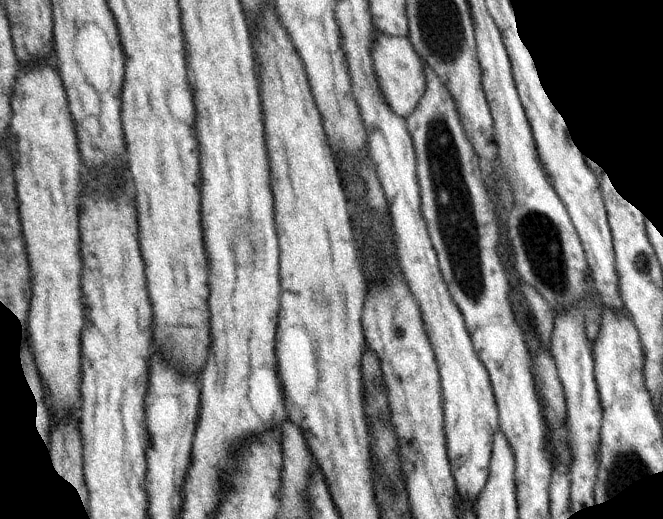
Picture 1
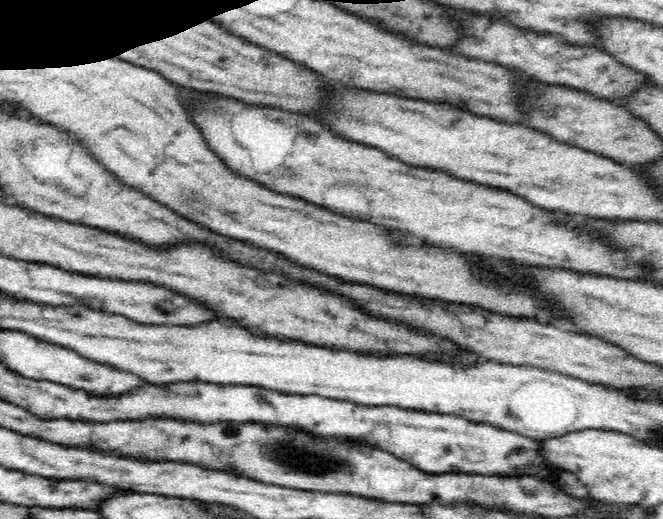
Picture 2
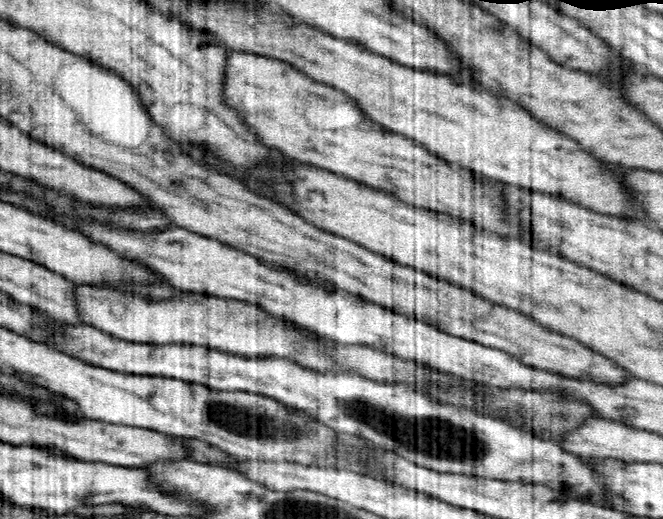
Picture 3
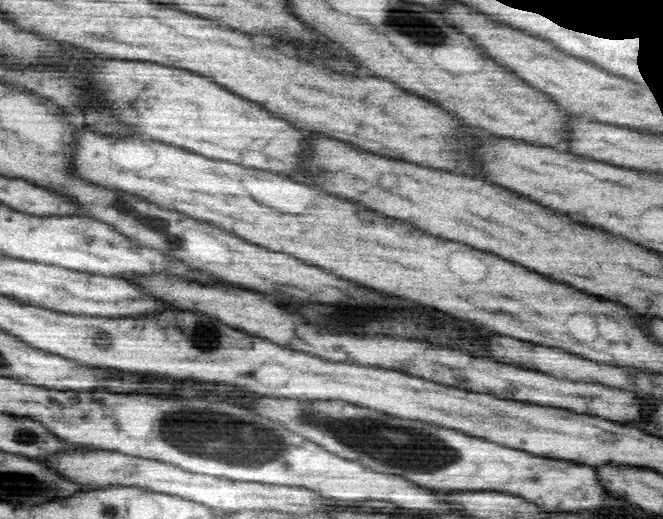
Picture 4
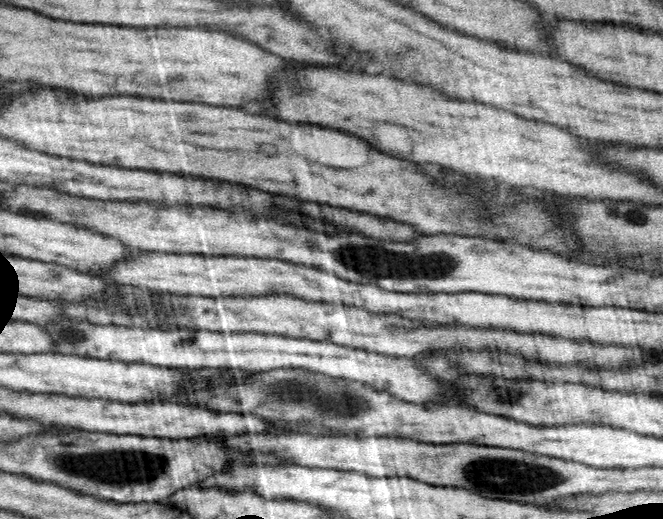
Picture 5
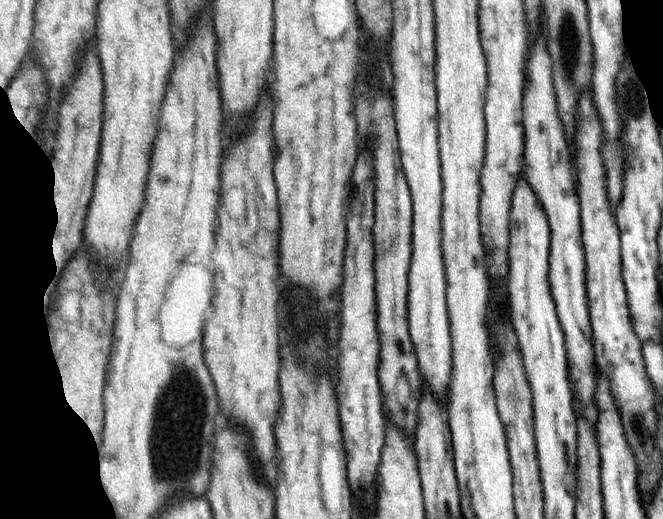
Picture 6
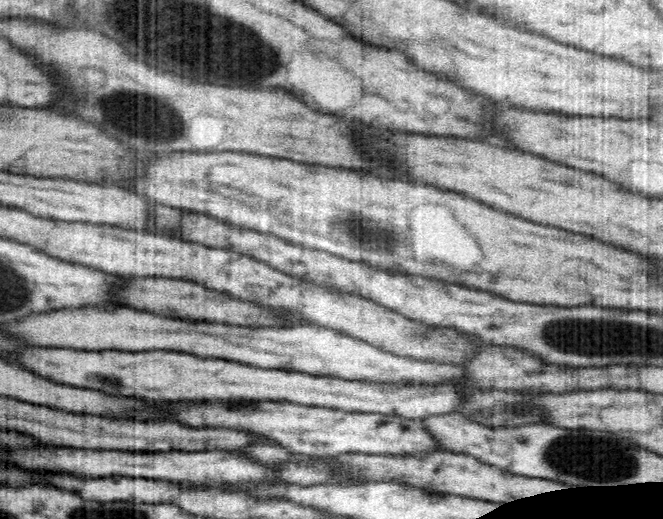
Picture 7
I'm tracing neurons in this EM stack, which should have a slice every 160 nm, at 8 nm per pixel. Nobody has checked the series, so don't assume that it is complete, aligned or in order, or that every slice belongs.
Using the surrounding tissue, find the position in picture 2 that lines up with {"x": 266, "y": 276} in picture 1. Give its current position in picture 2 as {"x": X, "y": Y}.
{"x": 302, "y": 250}

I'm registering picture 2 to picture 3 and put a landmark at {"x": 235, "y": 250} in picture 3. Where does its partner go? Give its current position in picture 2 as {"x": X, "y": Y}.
{"x": 201, "y": 288}

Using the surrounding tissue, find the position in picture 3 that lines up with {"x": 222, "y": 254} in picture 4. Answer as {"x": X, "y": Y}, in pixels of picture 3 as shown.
{"x": 276, "y": 243}

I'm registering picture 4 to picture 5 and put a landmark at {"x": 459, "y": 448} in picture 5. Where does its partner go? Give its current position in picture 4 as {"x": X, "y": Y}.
{"x": 369, "y": 505}

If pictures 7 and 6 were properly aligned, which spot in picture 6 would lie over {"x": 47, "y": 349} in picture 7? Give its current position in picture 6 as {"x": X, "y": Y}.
{"x": 515, "y": 508}

